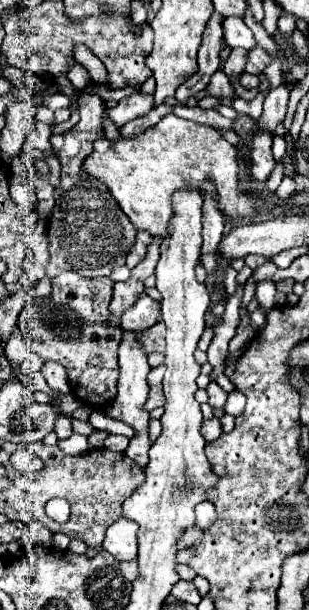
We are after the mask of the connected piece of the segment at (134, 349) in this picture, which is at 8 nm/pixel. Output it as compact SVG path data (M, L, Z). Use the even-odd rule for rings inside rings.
M134 331L124 333L122 343L120 343L120 379L118 379L118 395L114 397L114 401L104 409L108 413L108 417L124 421L126 425L130 425L134 429L134 437L130 439L130 445L126 449L126 455L130 459L134 459L140 467L146 465L146 451L150 449L150 439L148 439L148 421L150 421L150 413L142 407L148 399L148 373L150 373L150 365L146 361L146 355L140 351L140 343L136 341Z

